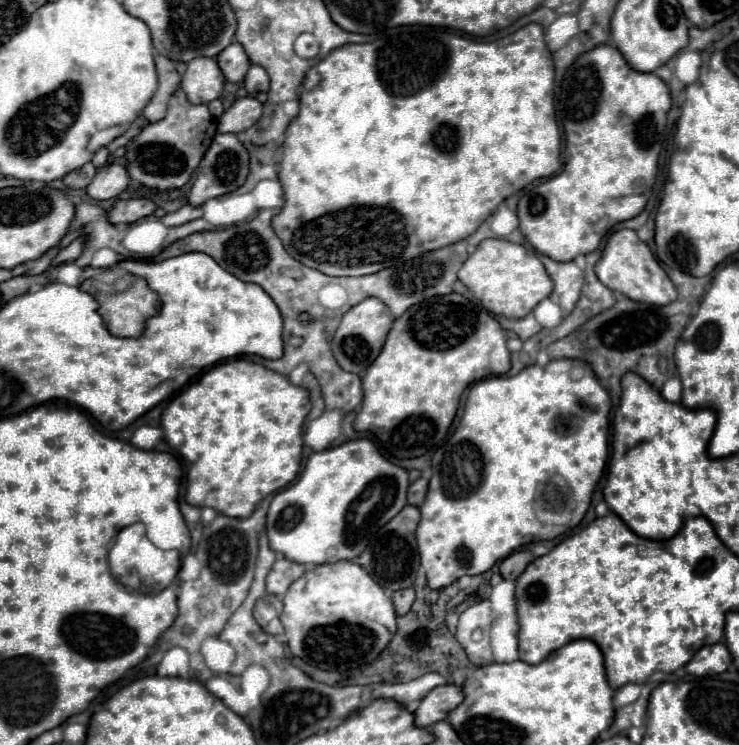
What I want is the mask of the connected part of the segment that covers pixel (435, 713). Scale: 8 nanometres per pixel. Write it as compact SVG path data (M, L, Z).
M446 684L434 688L416 708L416 726L420 728L430 728L432 724L446 720L448 712L454 710L458 704L464 700L464 690L462 686L456 684Z

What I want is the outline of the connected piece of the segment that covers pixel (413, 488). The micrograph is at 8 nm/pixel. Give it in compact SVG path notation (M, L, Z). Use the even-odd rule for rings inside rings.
M418 478L416 482L410 484L410 490L408 490L408 502L412 506L420 506L426 498L426 492L428 492L428 480L426 478Z

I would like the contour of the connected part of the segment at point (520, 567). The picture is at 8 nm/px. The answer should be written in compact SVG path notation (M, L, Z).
M518 550L518 552L512 552L510 556L506 556L502 562L500 562L500 574L502 574L502 578L506 578L506 580L516 580L522 572L524 572L524 568L532 562L532 554L528 552L528 550Z

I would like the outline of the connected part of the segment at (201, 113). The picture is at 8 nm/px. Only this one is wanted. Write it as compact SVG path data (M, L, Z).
M176 90L164 120L148 124L142 132L126 146L126 170L130 178L138 180L146 188L154 190L174 190L182 188L192 172L202 162L206 148L210 146L216 134L216 120L210 114L208 106L194 106L186 100L182 90Z

